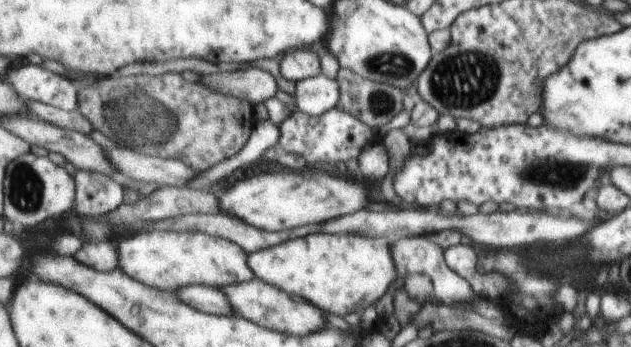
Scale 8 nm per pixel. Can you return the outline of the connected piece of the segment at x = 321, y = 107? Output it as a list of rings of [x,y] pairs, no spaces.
[[[322,74],[316,75],[295,82],[292,99],[298,111],[311,116],[322,115],[337,104],[338,85],[335,79],[326,79]]]

